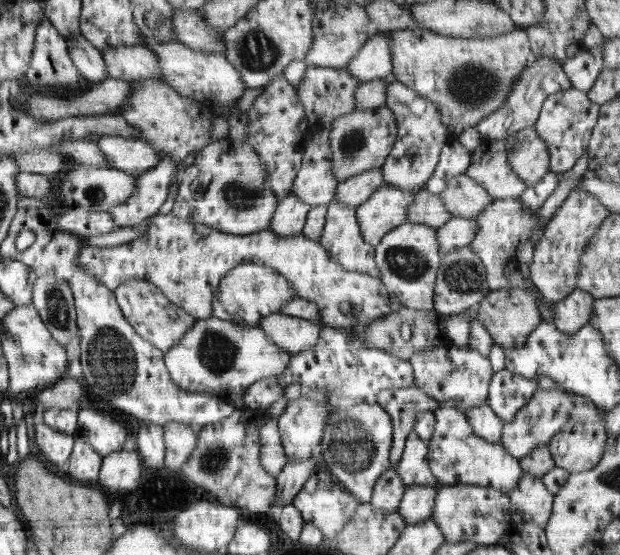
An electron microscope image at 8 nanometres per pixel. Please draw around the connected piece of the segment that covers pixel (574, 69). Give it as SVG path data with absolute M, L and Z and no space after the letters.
M602 48L580 50L562 65L564 72L569 76L571 87L587 93L604 67Z

